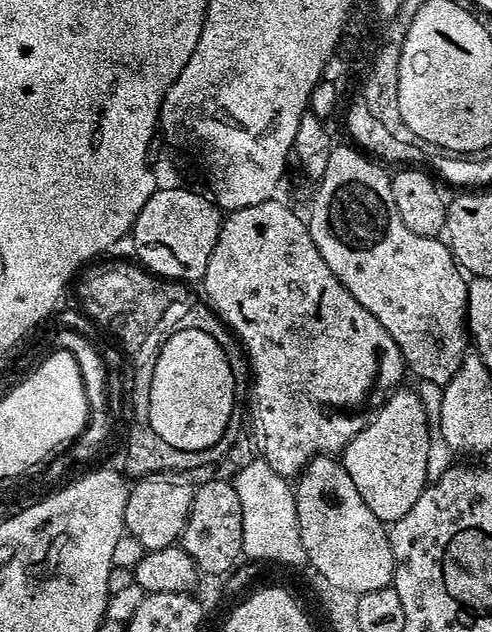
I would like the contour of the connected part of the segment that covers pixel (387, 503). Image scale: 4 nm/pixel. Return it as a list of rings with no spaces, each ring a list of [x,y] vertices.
[[[400,389],[391,392],[383,400],[387,401],[383,403],[382,410],[354,438],[351,436],[347,440],[346,447],[340,454],[342,466],[348,471],[352,483],[356,483],[356,491],[360,491],[360,499],[364,499],[368,511],[372,511],[372,515],[376,515],[376,519],[384,523],[404,519],[404,515],[412,511],[416,499],[420,499],[420,495],[426,490],[428,484],[426,472],[428,471],[428,447],[432,430],[426,422],[426,409],[416,394]]]

